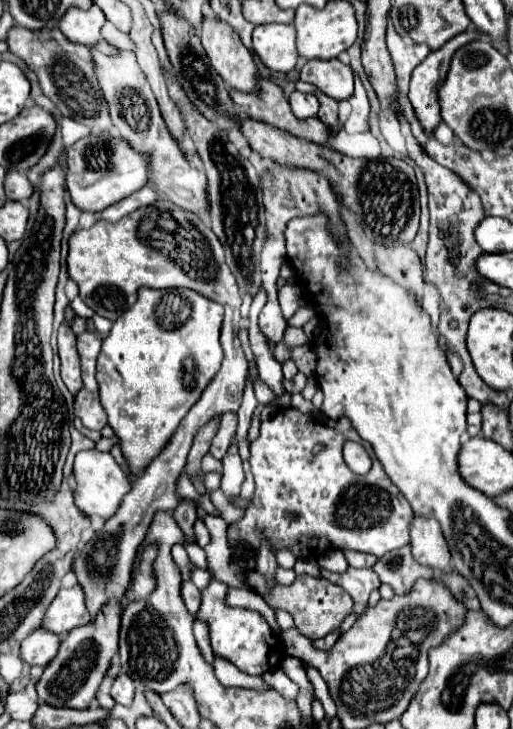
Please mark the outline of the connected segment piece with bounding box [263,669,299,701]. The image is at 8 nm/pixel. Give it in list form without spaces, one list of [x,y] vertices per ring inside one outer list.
[[[271,669],[271,673],[263,673],[263,679],[277,691],[277,693],[283,693],[285,699],[291,699],[291,701],[297,701],[297,693],[299,693],[299,687],[295,687],[295,683],[281,671],[281,669]]]

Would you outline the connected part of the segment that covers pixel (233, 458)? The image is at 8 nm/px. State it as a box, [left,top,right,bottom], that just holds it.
[221,439,245,499]

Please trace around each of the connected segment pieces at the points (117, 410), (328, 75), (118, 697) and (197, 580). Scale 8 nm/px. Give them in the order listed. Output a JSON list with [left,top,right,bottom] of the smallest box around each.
[[97,289,223,477],[301,59,353,101],[111,673,135,705],[191,563,211,589]]

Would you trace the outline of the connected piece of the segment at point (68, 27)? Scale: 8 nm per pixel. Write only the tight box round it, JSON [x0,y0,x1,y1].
[59,5,105,45]

